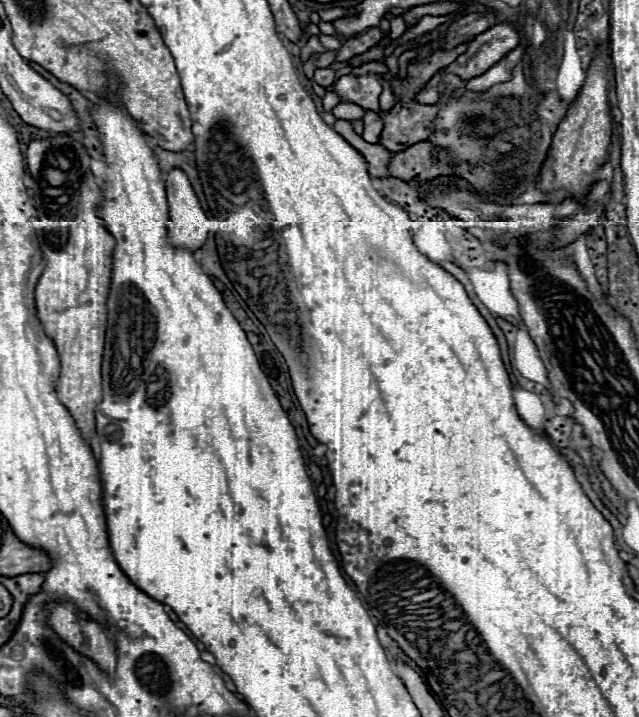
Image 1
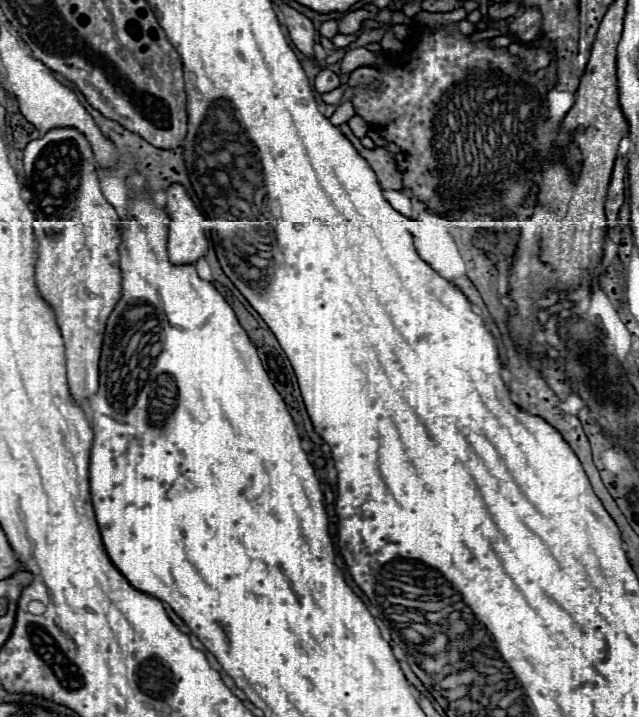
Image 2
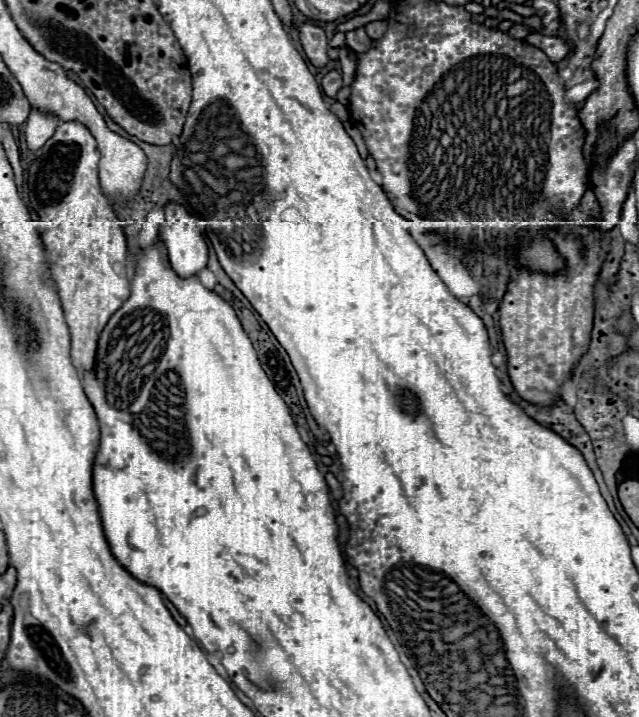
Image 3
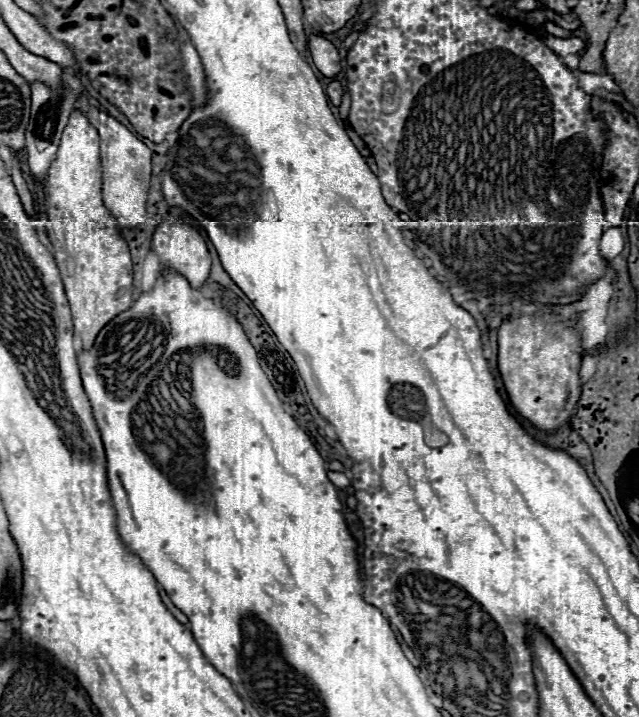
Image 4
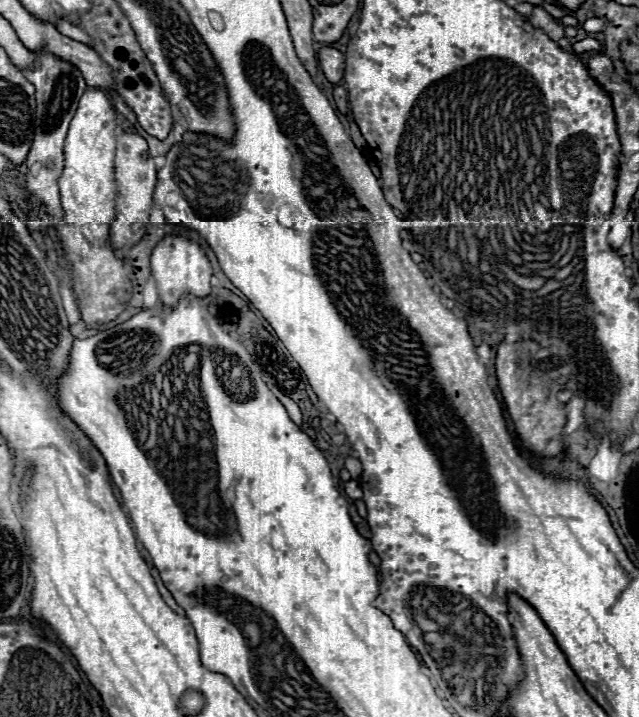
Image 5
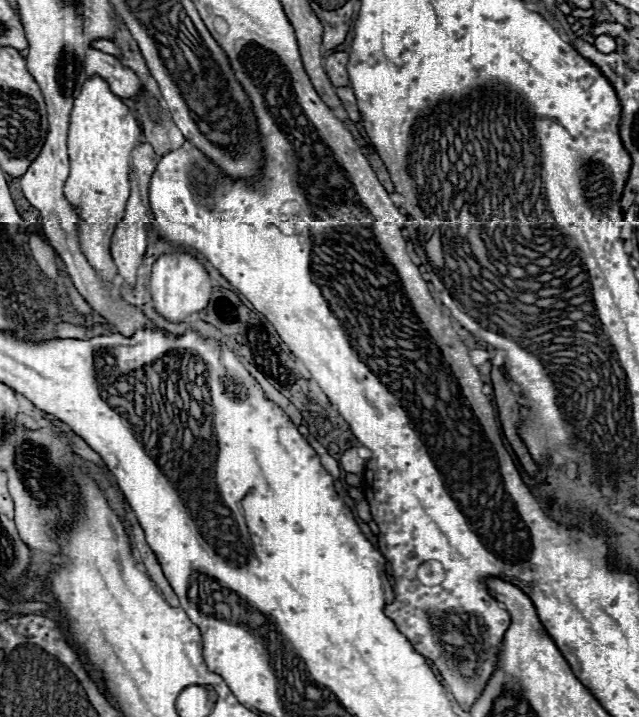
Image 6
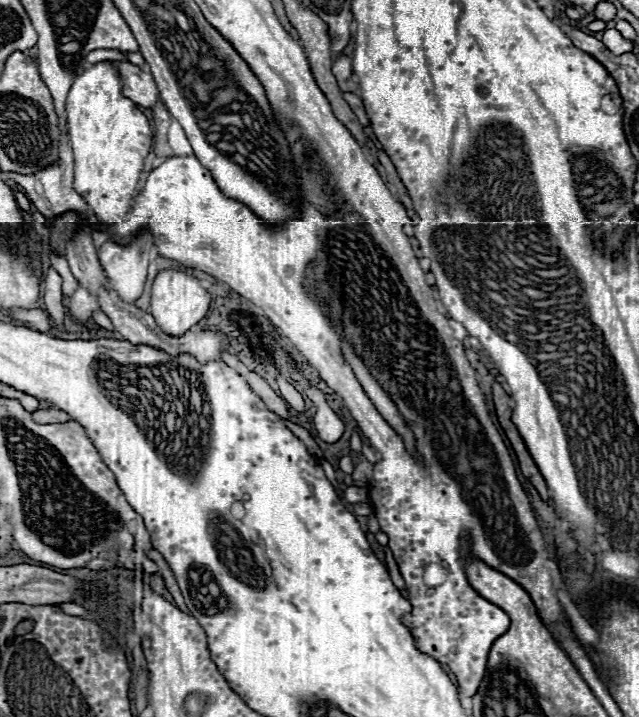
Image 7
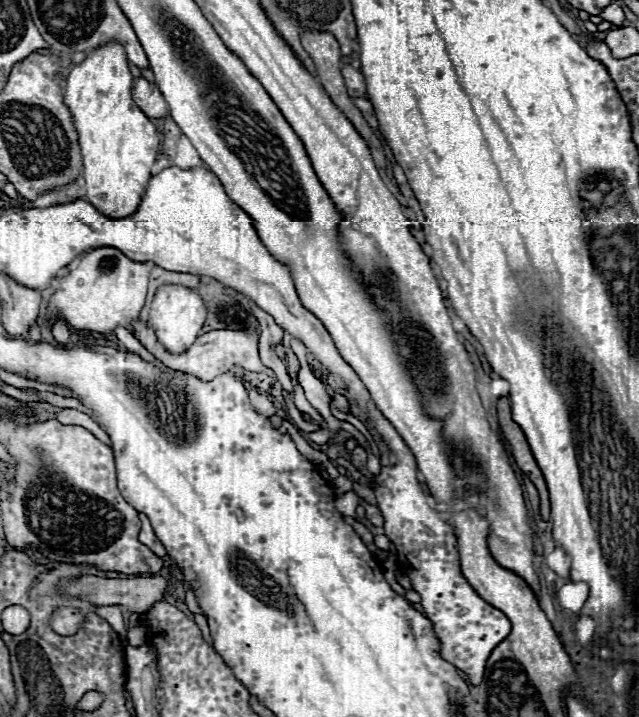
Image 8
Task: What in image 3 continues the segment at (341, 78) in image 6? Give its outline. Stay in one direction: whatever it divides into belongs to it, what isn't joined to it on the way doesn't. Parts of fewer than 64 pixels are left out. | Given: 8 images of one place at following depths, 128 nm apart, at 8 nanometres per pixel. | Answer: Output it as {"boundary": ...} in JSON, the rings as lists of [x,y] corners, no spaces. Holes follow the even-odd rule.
{"boundary":[[[306,22],[306,24],[302,24],[302,26],[298,28],[298,32],[300,32],[300,44],[302,44],[302,48],[304,48],[306,58],[308,58],[314,66],[318,66],[318,68],[326,66],[326,64],[330,62],[328,56],[326,56],[326,52],[328,52],[330,46],[328,46],[328,40],[326,40],[324,30],[322,30],[320,26],[316,26],[316,24]]]}

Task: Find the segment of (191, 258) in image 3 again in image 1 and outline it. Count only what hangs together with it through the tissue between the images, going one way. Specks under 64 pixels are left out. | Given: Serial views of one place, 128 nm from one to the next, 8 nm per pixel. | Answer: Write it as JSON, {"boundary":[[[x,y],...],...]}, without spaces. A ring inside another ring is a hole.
{"boundary":[[[174,168],[168,172],[168,178],[166,178],[166,196],[168,196],[168,220],[170,220],[170,242],[178,248],[188,248],[188,250],[198,250],[200,246],[204,246],[206,242],[206,234],[209,232],[220,230],[224,228],[224,224],[230,224],[224,222],[224,220],[216,219],[209,220],[202,208],[200,208],[200,202],[192,190],[192,184],[186,176],[184,170],[180,168]]]}

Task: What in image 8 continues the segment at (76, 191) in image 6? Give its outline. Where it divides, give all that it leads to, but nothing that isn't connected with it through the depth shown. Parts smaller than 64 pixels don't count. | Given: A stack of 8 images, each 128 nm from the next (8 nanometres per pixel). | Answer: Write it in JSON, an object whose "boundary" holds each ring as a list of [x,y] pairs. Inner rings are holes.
{"boundary":[[[110,42],[110,46],[100,46],[98,50],[88,52],[88,58],[70,70],[64,88],[64,104],[72,112],[72,120],[78,132],[78,144],[82,150],[84,162],[82,176],[86,186],[86,200],[94,204],[98,212],[110,218],[126,218],[134,214],[138,202],[142,200],[142,190],[150,180],[150,168],[154,164],[160,144],[152,120],[134,104],[130,92],[132,92],[132,74],[128,68],[128,58],[122,46],[118,46],[116,42]]]}

